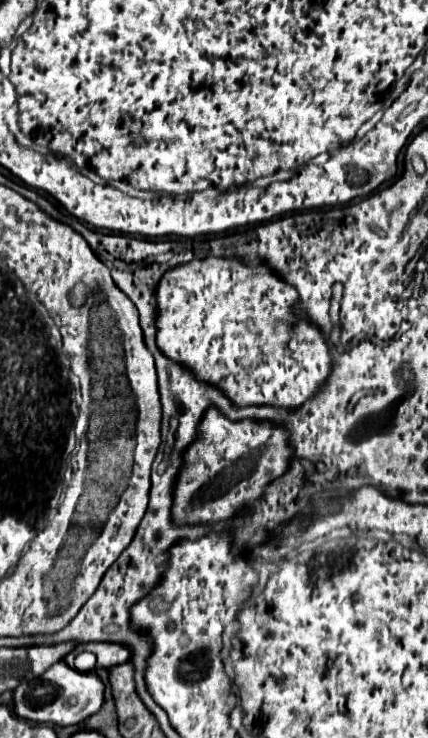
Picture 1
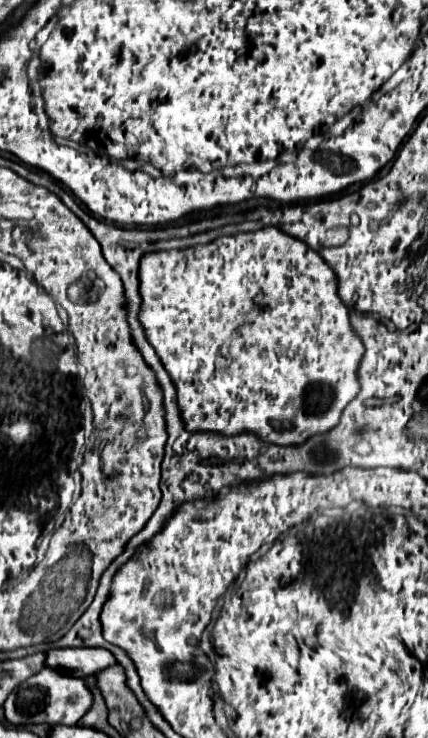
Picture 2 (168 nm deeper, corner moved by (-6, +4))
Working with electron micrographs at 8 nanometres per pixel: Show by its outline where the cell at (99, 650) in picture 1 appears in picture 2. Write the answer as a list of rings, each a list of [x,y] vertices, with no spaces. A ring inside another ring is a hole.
[[[86,647],[86,649],[50,649],[46,657],[46,665],[66,671],[74,677],[96,675],[106,667],[116,665],[114,655],[102,647]]]

